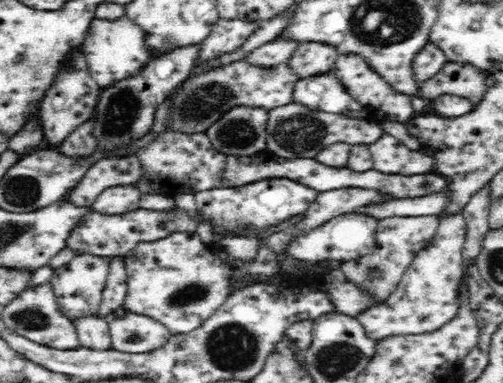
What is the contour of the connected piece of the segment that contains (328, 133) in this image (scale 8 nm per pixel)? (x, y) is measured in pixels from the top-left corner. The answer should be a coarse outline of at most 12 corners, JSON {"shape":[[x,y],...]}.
{"shape":[[308,109],[268,111],[266,150],[314,158],[336,142],[374,144],[372,122]]}

